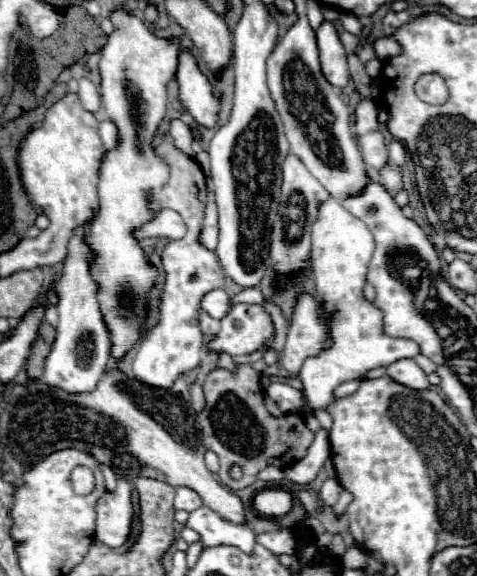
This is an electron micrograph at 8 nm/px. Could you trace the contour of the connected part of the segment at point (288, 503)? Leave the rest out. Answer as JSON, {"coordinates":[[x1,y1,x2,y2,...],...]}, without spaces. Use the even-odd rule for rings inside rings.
{"coordinates":[[281,487,261,489,253,495,253,507,263,517,285,517,295,505,293,493]]}

